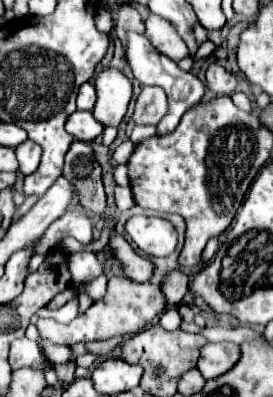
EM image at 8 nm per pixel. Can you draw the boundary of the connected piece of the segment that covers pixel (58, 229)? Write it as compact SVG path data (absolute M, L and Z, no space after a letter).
M71 208L67 210L63 216L59 216L45 232L43 236L35 242L33 246L33 254L37 256L47 256L51 252L51 248L63 240L63 238L75 238L81 244L89 244L93 240L91 234L91 218L87 216L87 212L83 208Z

